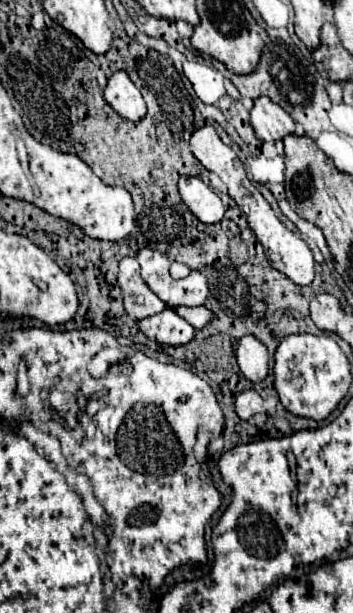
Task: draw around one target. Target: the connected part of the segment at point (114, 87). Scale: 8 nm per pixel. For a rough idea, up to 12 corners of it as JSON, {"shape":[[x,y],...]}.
{"shape":[[124,70],[108,78],[104,100],[126,120],[146,102]]}

